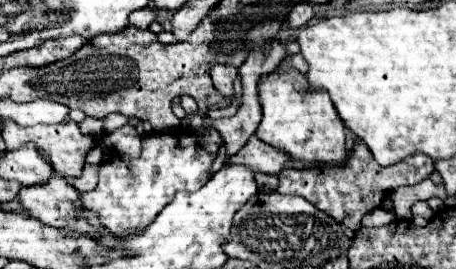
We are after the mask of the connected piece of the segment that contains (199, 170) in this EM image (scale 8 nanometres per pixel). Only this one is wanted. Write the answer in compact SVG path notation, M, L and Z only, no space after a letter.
M166 131L166 133L150 133L146 137L142 137L142 155L140 159L130 159L128 155L116 155L116 159L106 161L100 165L98 169L98 187L94 191L82 193L82 207L92 209L94 213L98 213L100 223L112 233L114 237L126 237L126 233L136 233L134 229L142 231L146 229L156 215L162 211L164 205L168 205L174 199L174 193L184 189L184 191L196 191L202 187L202 183L206 183L206 179L210 177L210 165L216 157L210 155L200 143L194 131Z

